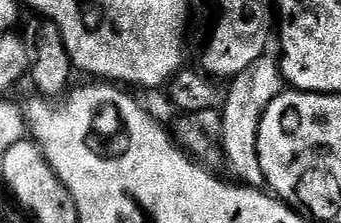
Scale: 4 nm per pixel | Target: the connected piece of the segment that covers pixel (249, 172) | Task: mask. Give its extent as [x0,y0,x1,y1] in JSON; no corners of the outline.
[219,54,283,189]

